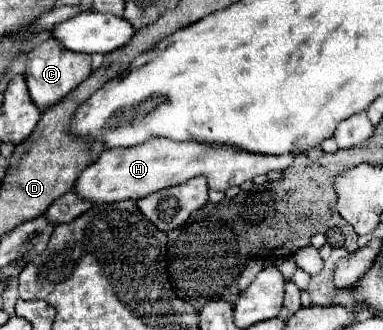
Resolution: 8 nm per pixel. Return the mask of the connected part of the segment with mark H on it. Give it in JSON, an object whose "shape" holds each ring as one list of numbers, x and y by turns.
{"shape":[[154,137,152,141,144,141,144,145,136,145,136,147,124,147,124,149,106,149,102,151,102,155,98,157,96,163,92,163,88,169,82,171,82,175,76,181,76,191,82,199,88,199,92,203,116,203,116,201,124,201,124,199,142,199,154,191,160,189,168,189,174,185,180,185,182,181,188,181,196,175,206,177,208,187,216,189,216,191,226,191,228,187,236,187,242,185,244,181,250,181,256,175,266,175,268,171,284,171,290,163,292,163,292,153,286,155,256,155,256,153,244,153,244,149,228,149,228,145,224,145,224,149,220,149,220,145,196,145,194,141,172,141,166,137]]}

